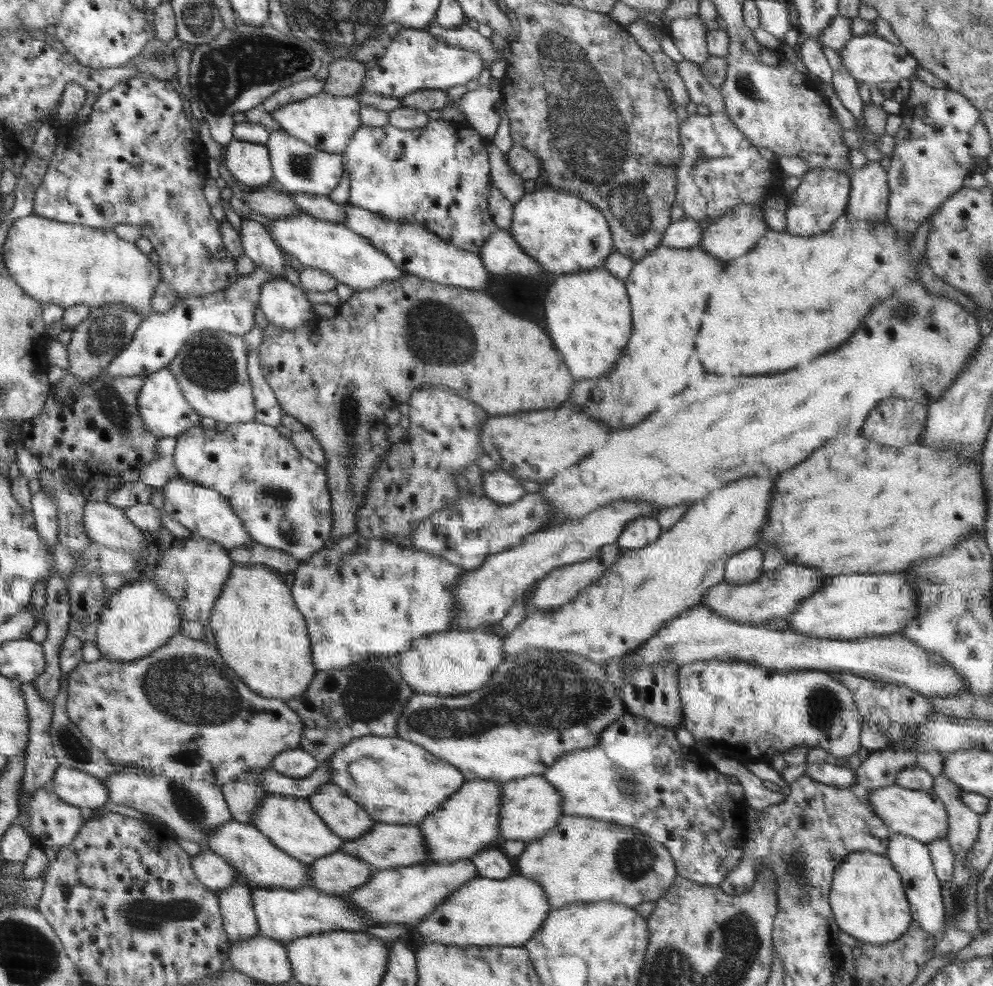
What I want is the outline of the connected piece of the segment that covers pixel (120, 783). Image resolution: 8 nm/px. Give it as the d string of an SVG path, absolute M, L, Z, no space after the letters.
M114 773L102 780L108 785L110 798L114 804L131 806L146 815L154 816L170 825L179 837L198 843L202 848L209 844L209 834L233 820L232 811L225 801L221 785L193 778L168 778L160 775L140 775L135 773Z

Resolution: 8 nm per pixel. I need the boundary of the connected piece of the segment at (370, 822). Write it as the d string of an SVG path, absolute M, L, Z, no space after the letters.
M328 782L318 787L318 792L307 799L317 814L342 839L357 840L374 830L376 819L359 803L354 802L337 784Z

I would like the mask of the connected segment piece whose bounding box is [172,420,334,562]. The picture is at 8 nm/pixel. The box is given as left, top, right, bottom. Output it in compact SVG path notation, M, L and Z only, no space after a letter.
M252 422L224 424L218 429L203 429L199 425L185 430L176 437L172 457L179 476L199 485L213 488L229 499L234 512L243 521L254 542L283 550L300 562L326 546L332 528L334 512L329 476L323 466L305 458L296 450L292 440L284 438L274 426Z

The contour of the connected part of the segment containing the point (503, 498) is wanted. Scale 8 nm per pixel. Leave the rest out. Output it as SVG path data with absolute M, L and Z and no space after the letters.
M499 468L485 472L483 480L478 492L498 503L512 504L528 493L519 480Z

